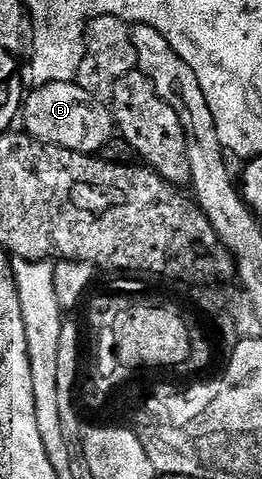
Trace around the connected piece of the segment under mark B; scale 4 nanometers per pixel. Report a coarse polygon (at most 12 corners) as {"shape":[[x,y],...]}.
{"shape":[[78,83],[25,98],[25,132],[43,145],[97,154],[112,117]]}

